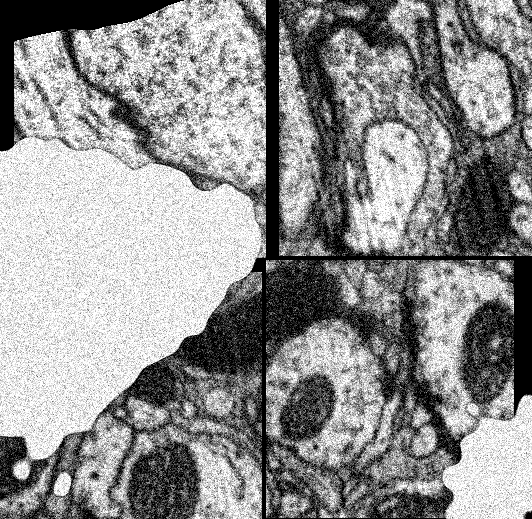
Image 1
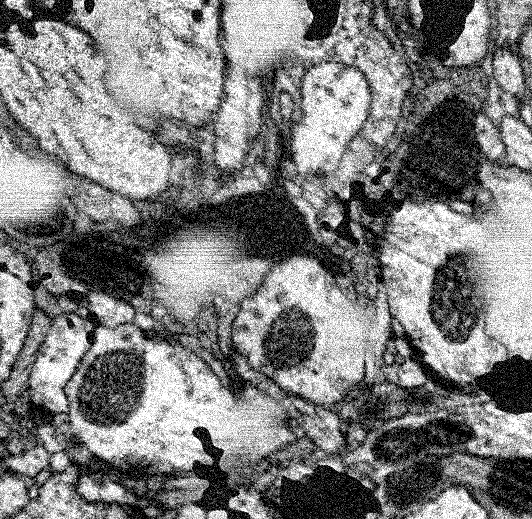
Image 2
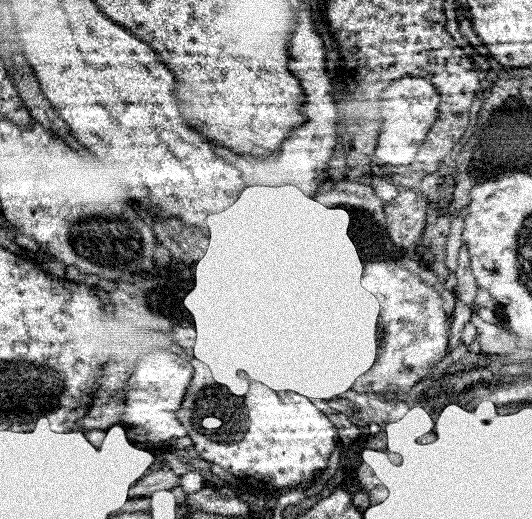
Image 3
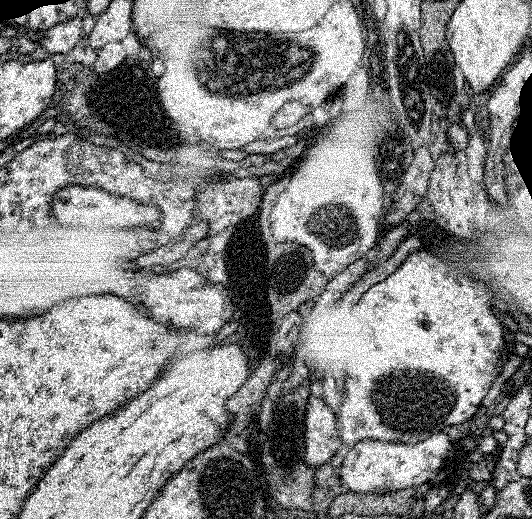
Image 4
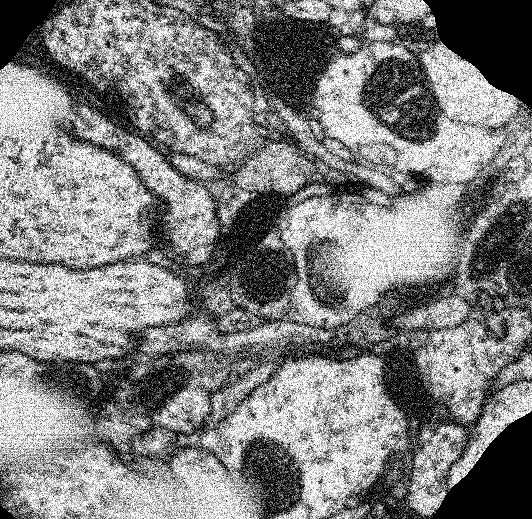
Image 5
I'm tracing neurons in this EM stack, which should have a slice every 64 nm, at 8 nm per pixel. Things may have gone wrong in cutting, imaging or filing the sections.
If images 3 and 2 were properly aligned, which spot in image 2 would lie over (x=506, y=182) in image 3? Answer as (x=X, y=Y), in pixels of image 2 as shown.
(x=434, y=208)

